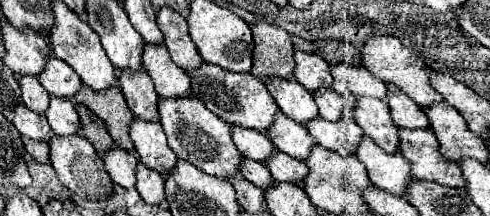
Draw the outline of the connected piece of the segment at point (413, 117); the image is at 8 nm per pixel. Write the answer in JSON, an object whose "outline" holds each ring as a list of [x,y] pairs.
{"outline":[[[387,85],[387,103],[391,107],[391,117],[401,129],[431,129],[429,117],[415,101],[411,101],[401,89],[395,85]]]}

